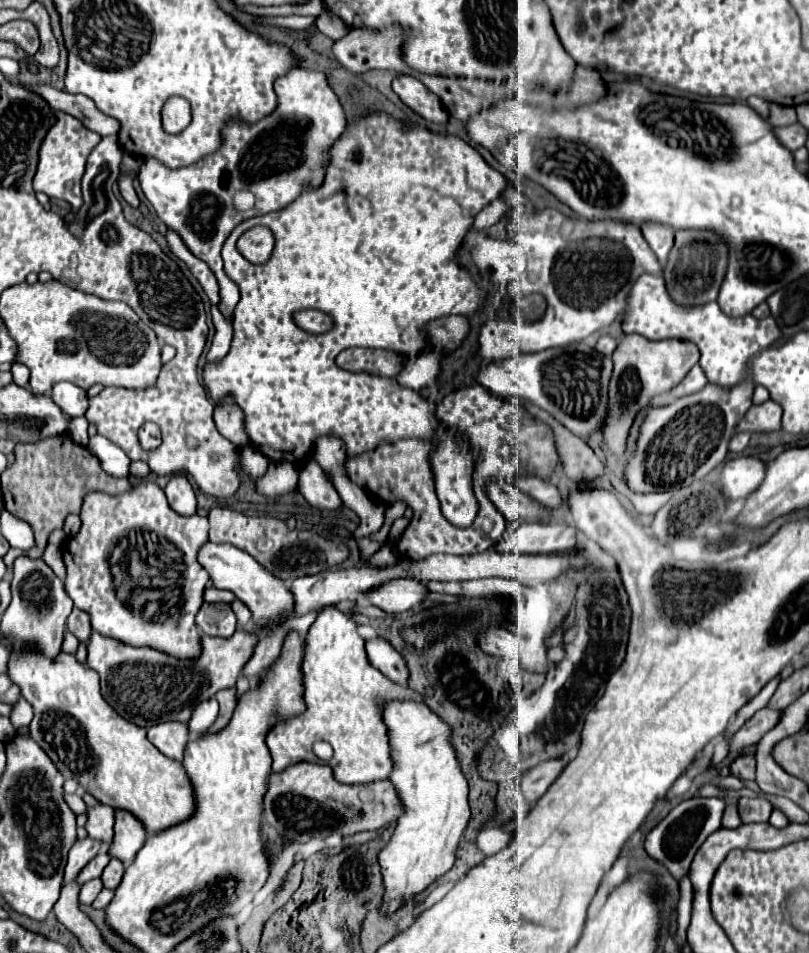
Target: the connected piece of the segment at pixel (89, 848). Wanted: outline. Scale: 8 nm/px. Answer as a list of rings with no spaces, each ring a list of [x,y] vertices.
[[[85,837],[83,841],[77,841],[69,851],[69,863],[65,867],[65,881],[63,883],[75,881],[79,871],[97,855],[99,849],[101,849],[101,843],[89,839],[89,837]]]

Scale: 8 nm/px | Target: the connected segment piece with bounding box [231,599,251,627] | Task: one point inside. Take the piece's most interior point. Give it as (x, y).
(243, 615)

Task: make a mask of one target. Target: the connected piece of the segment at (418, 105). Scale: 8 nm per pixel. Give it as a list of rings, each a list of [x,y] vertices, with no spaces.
[[[397,75],[391,83],[393,91],[401,97],[405,105],[409,105],[415,113],[419,113],[423,119],[433,123],[445,123],[447,113],[441,107],[441,101],[429,93],[429,89],[423,87],[421,81],[409,77],[409,75]]]

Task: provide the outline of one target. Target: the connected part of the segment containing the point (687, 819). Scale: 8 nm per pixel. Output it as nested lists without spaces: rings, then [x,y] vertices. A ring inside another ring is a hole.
[[[693,797],[687,801],[681,801],[675,809],[671,809],[671,813],[659,821],[647,835],[645,841],[645,851],[657,859],[659,863],[663,863],[669,873],[675,877],[675,881],[681,881],[683,875],[687,873],[693,855],[697,853],[697,849],[701,847],[701,843],[721,827],[721,815],[725,811],[725,803],[721,799],[703,799],[703,797]]]

